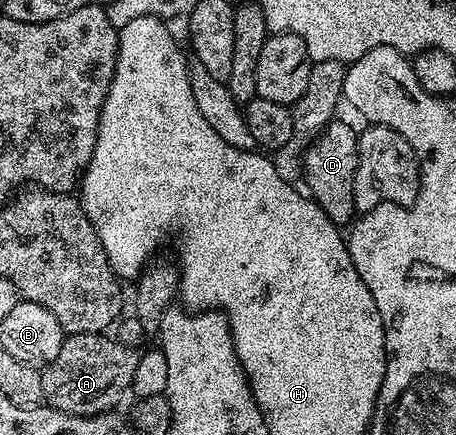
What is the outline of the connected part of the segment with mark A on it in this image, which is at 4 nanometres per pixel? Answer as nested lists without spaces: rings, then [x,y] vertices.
[[[109,334],[66,335],[60,353],[51,363],[41,368],[42,397],[47,407],[55,407],[69,415],[95,415],[109,411],[114,402],[130,391],[132,373],[136,373],[130,347],[109,339]]]

